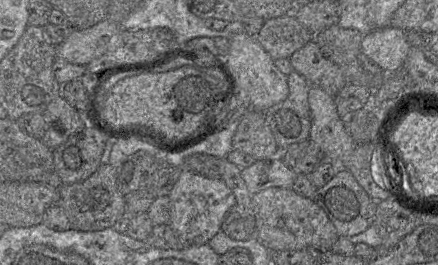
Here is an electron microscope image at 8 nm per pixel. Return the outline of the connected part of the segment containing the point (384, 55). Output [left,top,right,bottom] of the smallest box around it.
[360,26,410,74]

